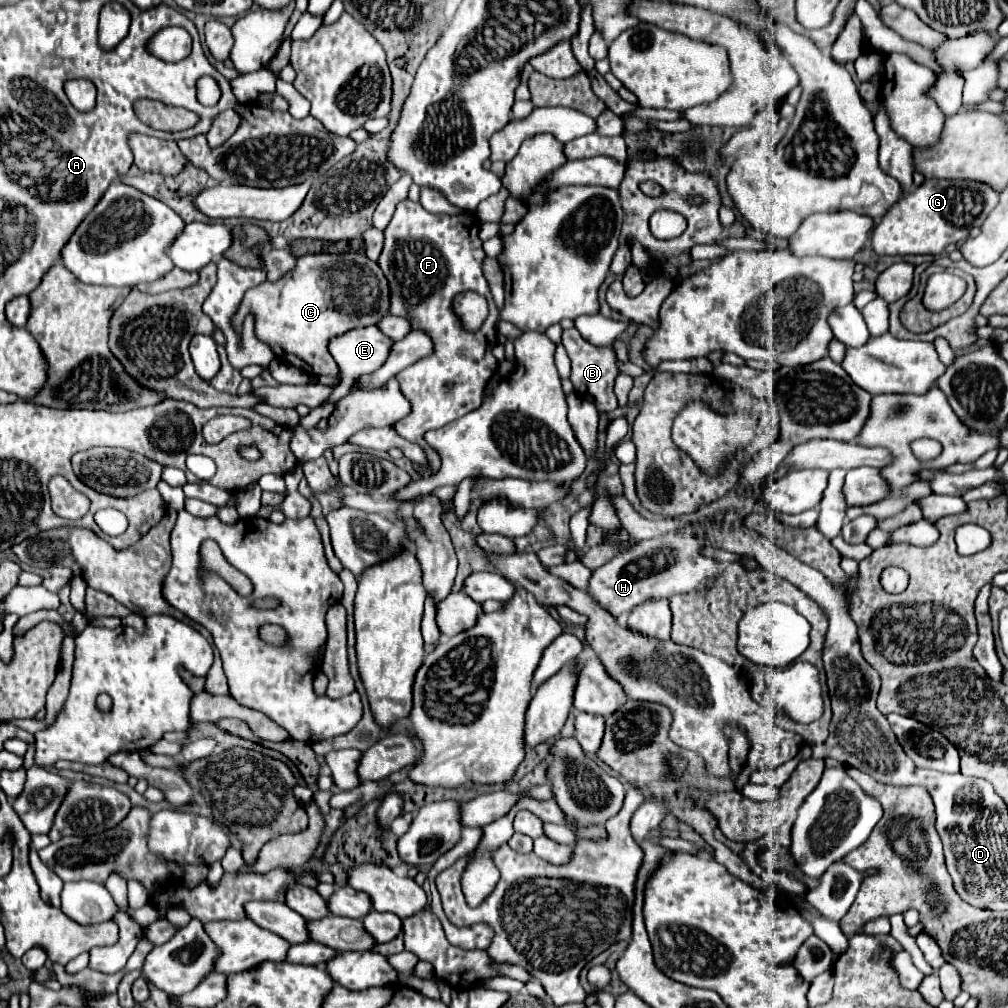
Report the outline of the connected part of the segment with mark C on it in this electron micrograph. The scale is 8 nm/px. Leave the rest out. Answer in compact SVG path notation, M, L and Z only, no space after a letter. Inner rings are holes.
M340 253L340 255L304 255L296 261L296 267L288 271L278 281L264 281L258 287L246 291L244 315L254 315L254 333L256 339L268 343L278 359L288 361L294 367L300 367L312 377L336 375L338 365L328 353L326 345L332 337L342 335L354 327L376 325L388 313L388 281L382 275L378 263L370 261L364 253ZM332 279L340 279L338 293L332 291Z

